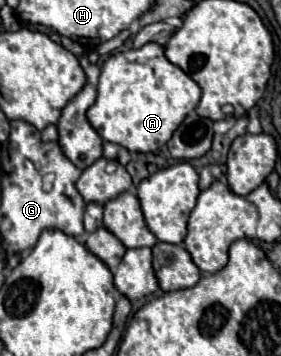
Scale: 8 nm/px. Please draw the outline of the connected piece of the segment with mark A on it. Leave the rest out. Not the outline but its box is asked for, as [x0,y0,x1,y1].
[86,44,200,152]

